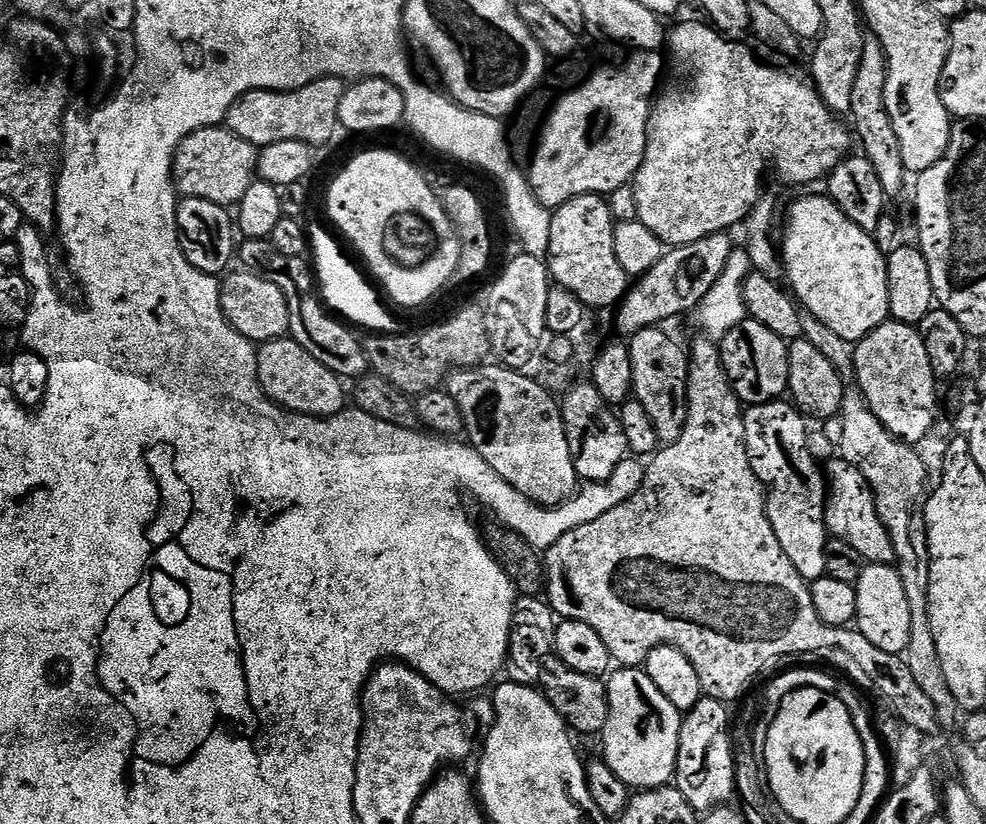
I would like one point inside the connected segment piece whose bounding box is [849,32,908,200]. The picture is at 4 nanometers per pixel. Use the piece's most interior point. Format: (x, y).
(880, 144)

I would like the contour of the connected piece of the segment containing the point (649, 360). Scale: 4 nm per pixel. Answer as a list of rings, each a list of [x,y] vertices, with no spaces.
[[[653,326],[635,333],[630,340],[634,366],[634,400],[641,403],[653,423],[659,441],[669,444],[681,436],[688,416],[688,357],[664,328]]]

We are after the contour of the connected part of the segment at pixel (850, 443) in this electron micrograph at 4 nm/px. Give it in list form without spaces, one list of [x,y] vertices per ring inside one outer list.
[[[804,312],[803,339],[811,342],[820,353],[830,361],[830,366],[838,370],[844,379],[844,401],[840,407],[839,418],[842,422],[842,438],[838,445],[839,459],[850,462],[866,478],[874,494],[878,518],[892,539],[896,563],[896,573],[902,578],[902,590],[906,590],[906,603],[910,605],[910,642],[904,661],[910,666],[914,679],[930,702],[934,702],[937,725],[952,724],[962,716],[954,694],[946,683],[946,674],[942,674],[942,658],[938,658],[938,642],[934,642],[934,630],[930,630],[928,613],[928,595],[930,594],[930,550],[928,549],[928,523],[924,521],[924,502],[929,491],[928,472],[924,469],[924,460],[916,453],[913,445],[897,440],[886,431],[882,422],[870,410],[864,400],[862,390],[856,384],[856,354],[853,341],[838,338],[830,326],[822,326],[814,314]]]

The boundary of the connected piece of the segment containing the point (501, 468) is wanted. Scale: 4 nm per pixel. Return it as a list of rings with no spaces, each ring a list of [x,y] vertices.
[[[486,362],[470,368],[453,369],[444,388],[459,406],[468,442],[487,465],[524,497],[546,508],[557,508],[576,494],[580,479],[573,464],[559,401],[528,376],[523,371]]]

